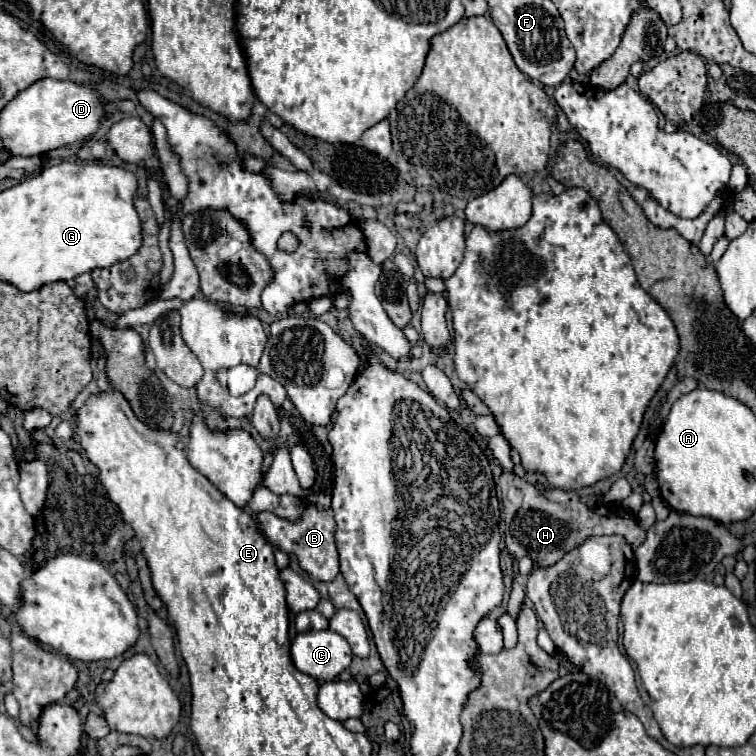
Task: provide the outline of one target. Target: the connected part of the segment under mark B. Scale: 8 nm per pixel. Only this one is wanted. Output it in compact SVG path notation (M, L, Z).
M307 506L299 522L289 522L269 512L261 512L259 516L255 516L255 520L259 522L259 528L267 536L267 540L289 556L295 556L299 560L299 566L309 572L313 580L327 582L339 574L339 552L335 546L337 522L331 510L317 510L315 506Z

